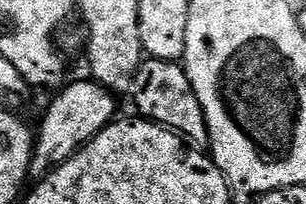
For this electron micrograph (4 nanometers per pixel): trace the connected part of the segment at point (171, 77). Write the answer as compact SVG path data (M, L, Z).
M142 60L133 77L131 98L146 121L153 121L165 129L177 133L195 149L209 149L209 128L203 115L203 107L191 87L191 79L185 73L184 64L175 61Z

